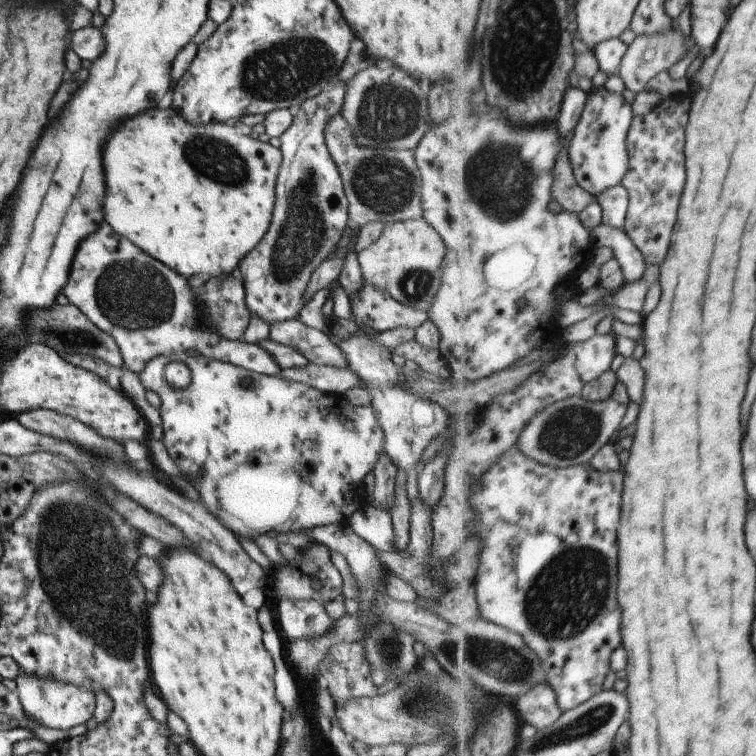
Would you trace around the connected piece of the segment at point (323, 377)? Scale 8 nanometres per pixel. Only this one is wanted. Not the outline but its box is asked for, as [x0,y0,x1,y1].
[279,362,366,398]

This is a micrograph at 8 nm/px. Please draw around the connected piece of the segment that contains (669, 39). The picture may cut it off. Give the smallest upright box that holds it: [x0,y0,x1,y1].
[619,25,686,94]

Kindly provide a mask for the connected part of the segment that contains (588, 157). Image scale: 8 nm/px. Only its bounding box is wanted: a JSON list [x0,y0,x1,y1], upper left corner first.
[568,86,636,196]

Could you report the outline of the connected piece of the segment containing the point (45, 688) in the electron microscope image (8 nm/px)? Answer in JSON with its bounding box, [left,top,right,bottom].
[16,672,95,730]

